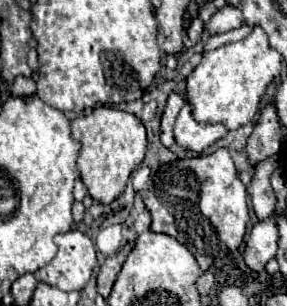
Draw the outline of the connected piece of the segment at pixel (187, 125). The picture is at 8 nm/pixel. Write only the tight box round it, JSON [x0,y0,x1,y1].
[174,103,228,153]

